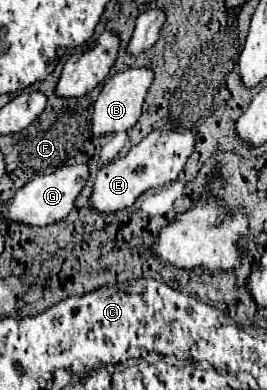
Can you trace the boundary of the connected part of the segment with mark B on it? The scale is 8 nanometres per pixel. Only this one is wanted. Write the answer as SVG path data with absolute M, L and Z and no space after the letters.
M128 68L122 74L112 76L100 96L94 102L94 112L92 112L92 136L100 138L104 134L112 134L112 132L128 132L140 118L142 114L142 102L146 96L146 90L152 84L152 70L146 68Z

